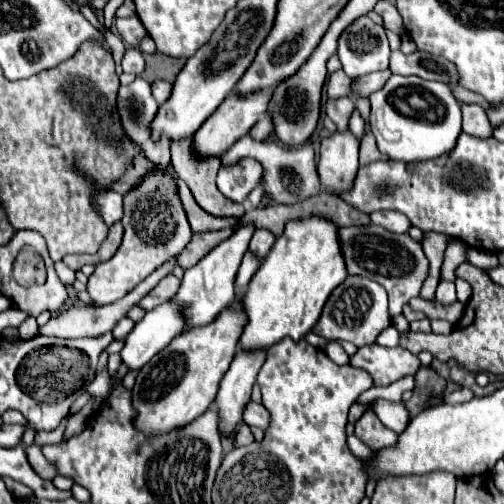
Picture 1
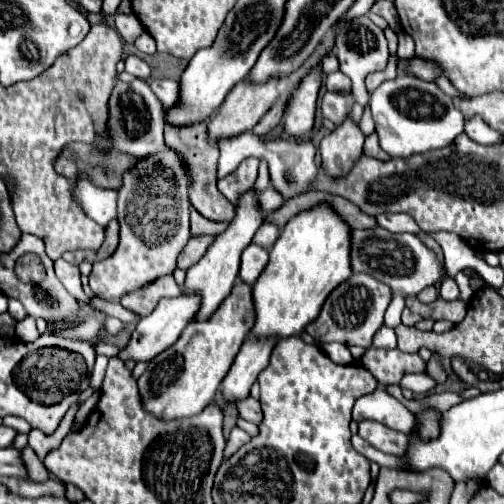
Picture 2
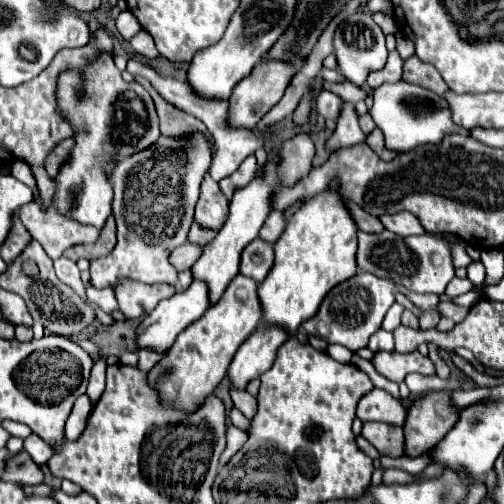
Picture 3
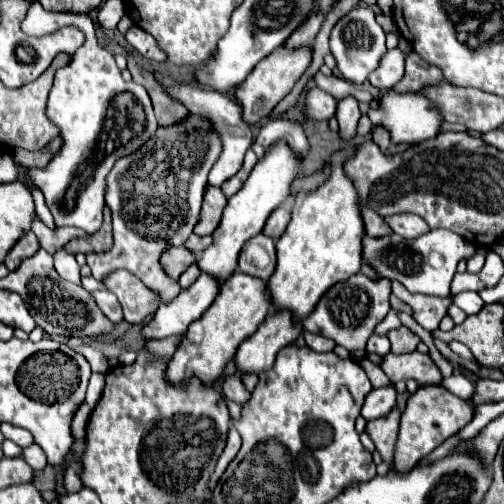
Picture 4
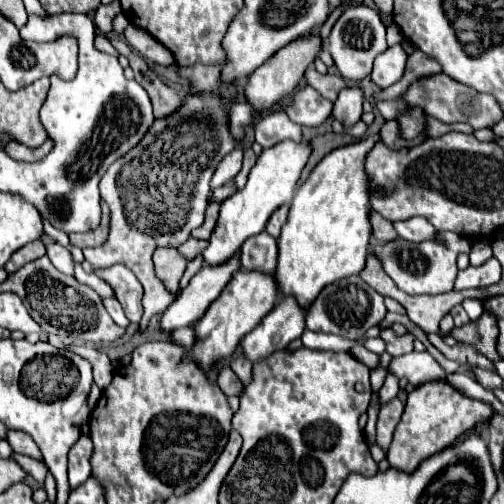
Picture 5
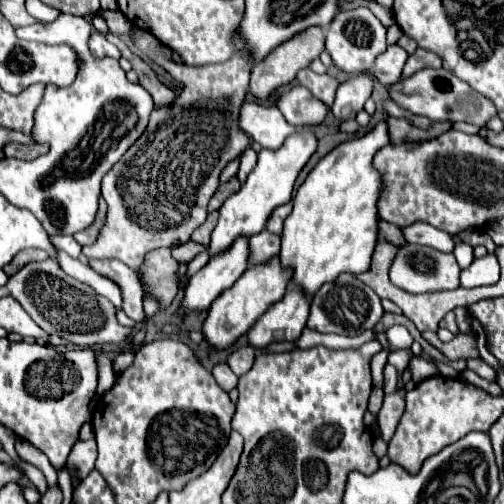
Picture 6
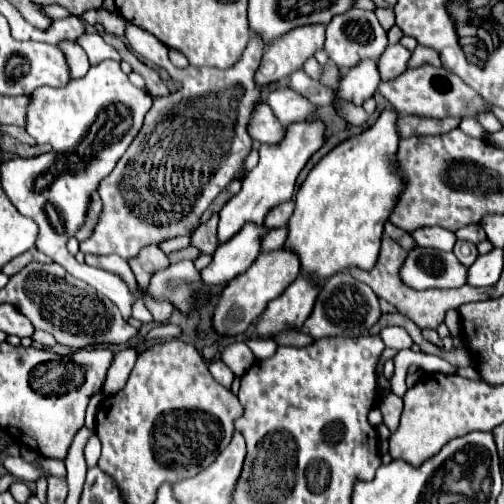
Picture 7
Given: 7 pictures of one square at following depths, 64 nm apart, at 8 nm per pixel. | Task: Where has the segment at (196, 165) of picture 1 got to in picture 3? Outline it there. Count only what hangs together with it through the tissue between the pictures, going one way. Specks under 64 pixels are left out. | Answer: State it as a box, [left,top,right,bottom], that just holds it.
[134,76,228,230]

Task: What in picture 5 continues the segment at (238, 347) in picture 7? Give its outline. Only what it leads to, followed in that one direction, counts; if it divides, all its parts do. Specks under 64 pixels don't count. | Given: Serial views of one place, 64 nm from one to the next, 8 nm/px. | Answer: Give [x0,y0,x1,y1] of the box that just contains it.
[231,355,252,385]

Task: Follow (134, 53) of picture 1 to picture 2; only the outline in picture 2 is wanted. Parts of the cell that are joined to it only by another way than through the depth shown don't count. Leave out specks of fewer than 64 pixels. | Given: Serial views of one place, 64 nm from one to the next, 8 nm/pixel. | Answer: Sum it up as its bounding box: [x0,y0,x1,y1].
[126,56,150,80]

